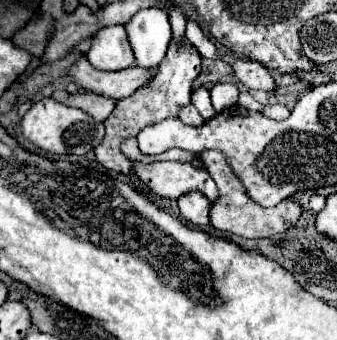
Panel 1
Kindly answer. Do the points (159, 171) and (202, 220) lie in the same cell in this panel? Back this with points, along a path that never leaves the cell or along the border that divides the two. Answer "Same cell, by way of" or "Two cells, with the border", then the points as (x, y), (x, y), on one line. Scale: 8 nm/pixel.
Two cells, with the border (178, 201), (182, 194), (187, 194), (192, 192), (192, 190), (199, 190), (199, 193), (204, 194), (211, 203)

